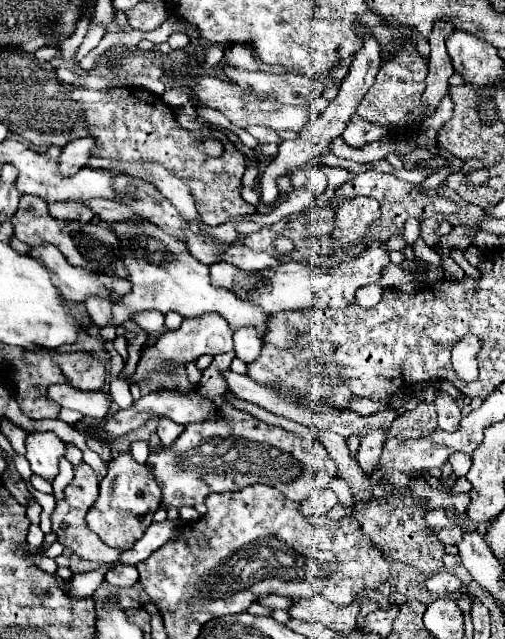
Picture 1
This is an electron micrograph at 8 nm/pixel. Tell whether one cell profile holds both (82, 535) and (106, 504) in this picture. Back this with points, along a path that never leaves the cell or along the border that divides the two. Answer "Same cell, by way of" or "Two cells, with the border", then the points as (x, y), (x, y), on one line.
Two cells, with the border (100, 480), (99, 494), (97, 500), (91, 505), (87, 513), (86, 522), (89, 529), (92, 529), (105, 545), (121, 552)

